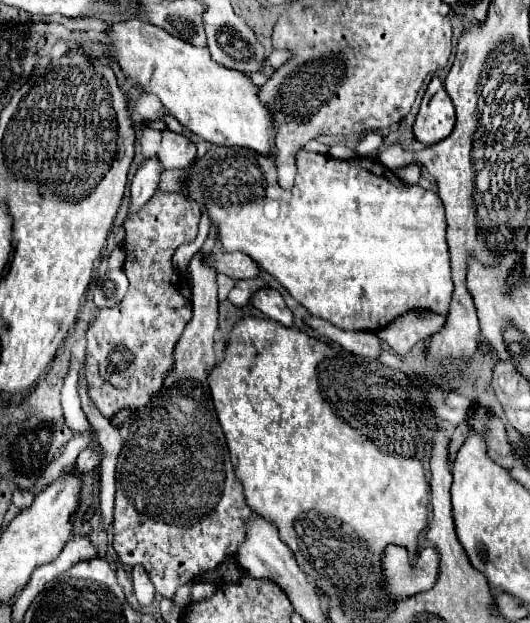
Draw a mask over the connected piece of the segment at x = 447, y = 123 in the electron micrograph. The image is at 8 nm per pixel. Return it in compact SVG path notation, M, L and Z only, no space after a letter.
M433 77L417 113L413 133L423 145L433 145L445 139L455 127L455 107L439 77Z

